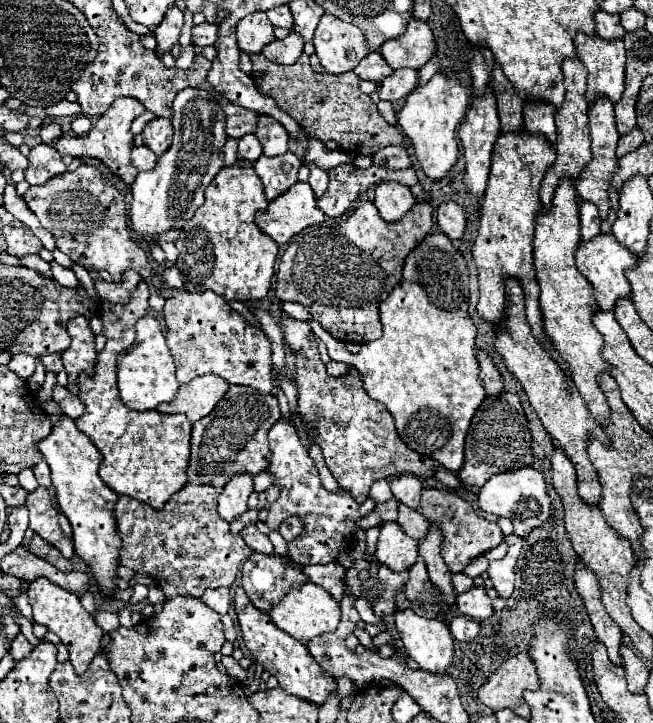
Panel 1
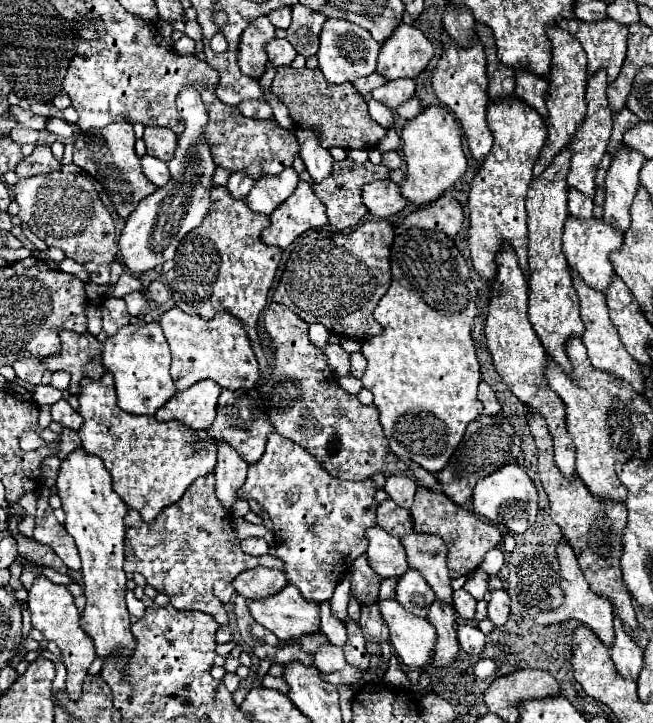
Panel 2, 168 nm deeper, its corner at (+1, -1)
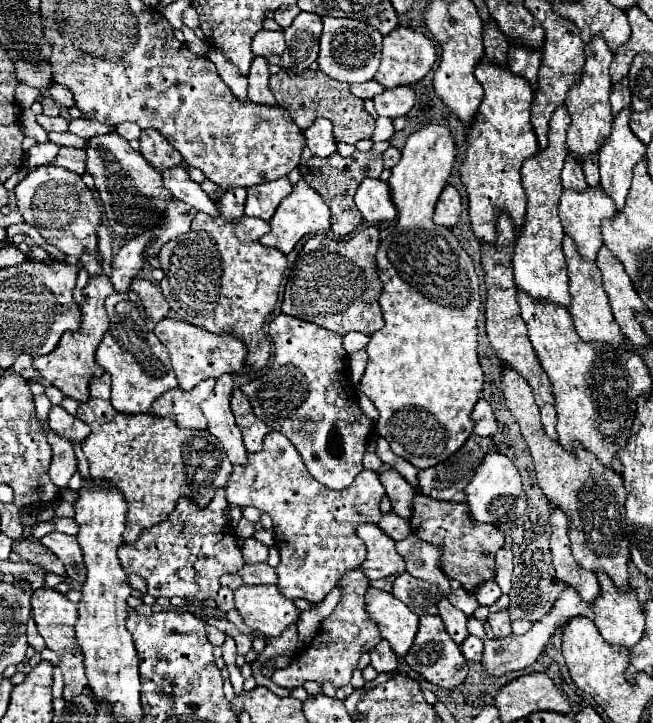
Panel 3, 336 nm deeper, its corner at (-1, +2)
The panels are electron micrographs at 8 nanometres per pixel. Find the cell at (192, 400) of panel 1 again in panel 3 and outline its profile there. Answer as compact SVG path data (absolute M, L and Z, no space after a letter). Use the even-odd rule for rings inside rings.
M209 378L191 390L173 388L169 392L165 392L165 396L159 396L153 402L153 414L157 414L157 416L173 414L177 426L205 430L207 424L205 424L205 416L201 412L201 402L213 392L213 386L215 386L215 380Z

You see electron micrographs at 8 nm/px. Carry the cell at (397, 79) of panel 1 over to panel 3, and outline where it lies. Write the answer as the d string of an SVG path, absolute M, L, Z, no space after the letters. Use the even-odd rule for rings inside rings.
M399 86L393 90L385 90L373 98L375 110L379 116L387 116L391 120L399 116L407 116L415 104L415 92L411 86Z

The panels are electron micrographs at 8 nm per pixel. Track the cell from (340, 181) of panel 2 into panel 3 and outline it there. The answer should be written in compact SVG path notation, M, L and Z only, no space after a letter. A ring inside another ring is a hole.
M355 150L353 156L343 158L339 152L331 154L329 158L311 158L309 162L299 166L299 172L303 176L303 180L321 194L321 198L327 202L327 206L331 208L331 232L335 236L347 236L351 234L361 222L361 214L357 210L357 206L353 204L353 196L359 188L359 184L367 178L367 176L375 176L379 178L379 174L383 172L383 158L381 154L377 154L375 150L369 152L359 152Z

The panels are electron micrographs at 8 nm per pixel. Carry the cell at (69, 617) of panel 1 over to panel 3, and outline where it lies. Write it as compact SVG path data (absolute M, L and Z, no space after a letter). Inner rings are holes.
M39 588L31 594L31 614L37 624L37 632L43 636L45 646L53 650L59 656L59 668L65 678L63 686L63 698L71 698L75 694L81 694L87 690L87 680L85 680L85 670L83 670L83 660L81 652L75 648L75 620L77 620L77 604L69 602L65 594L59 594L51 588Z

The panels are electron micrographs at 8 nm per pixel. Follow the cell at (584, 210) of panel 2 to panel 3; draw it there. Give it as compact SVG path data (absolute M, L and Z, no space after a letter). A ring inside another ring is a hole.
M569 156L565 160L561 180L563 180L565 188L575 188L575 190L581 190L581 188L585 190L587 188L587 182L585 182L585 176L583 176L583 170L581 170L581 162L573 160L573 156Z

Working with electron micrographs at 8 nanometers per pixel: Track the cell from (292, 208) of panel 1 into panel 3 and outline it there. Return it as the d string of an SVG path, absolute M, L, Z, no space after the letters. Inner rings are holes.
M299 180L293 186L291 194L285 196L285 200L281 200L281 204L277 206L273 218L269 220L271 232L261 238L261 244L269 246L269 248L277 248L283 254L289 254L305 234L317 234L317 232L329 230L329 218L331 218L331 210L323 202L323 198L313 188L309 188L309 184L305 180Z

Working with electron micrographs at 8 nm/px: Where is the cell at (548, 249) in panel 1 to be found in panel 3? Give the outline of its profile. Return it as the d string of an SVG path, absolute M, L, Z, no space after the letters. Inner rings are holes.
M559 106L551 120L549 120L549 144L545 150L539 150L531 158L527 158L521 166L521 178L523 188L527 192L527 216L523 226L517 230L515 238L515 254L513 254L513 272L515 272L515 284L525 290L533 298L551 300L555 304L569 306L569 286L567 286L567 264L565 256L561 252L561 240L563 240L563 226L557 216L559 196L563 192L561 186L561 168L567 158L565 138L567 128L571 120L565 106Z

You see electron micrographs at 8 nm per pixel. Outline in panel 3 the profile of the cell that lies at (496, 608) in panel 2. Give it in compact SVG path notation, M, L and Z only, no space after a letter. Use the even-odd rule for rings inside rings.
M507 610L505 612L497 612L497 614L489 614L487 622L489 622L495 638L505 638L505 636L511 634L511 620L509 620Z

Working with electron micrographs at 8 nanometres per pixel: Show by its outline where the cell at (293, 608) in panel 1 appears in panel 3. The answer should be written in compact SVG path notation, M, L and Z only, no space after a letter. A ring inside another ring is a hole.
M247 586L233 592L235 610L251 630L267 636L279 636L299 620L299 610L293 600L279 594L277 586Z

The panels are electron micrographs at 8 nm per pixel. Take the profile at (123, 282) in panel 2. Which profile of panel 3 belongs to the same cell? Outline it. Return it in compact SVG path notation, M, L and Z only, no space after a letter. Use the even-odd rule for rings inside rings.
M135 278L133 280L133 292L137 292L141 296L141 302L143 302L143 308L151 314L151 320L153 322L159 322L163 318L167 318L169 314L169 304L167 300L163 298L159 286L155 282L149 282L149 280L141 280L141 278Z

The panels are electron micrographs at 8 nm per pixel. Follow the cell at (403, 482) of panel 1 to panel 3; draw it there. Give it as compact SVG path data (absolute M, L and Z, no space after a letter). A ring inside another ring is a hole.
M385 470L379 472L379 480L385 486L385 492L391 500L391 508L397 516L409 520L411 518L411 510L413 510L413 496L415 490L413 486L395 470Z

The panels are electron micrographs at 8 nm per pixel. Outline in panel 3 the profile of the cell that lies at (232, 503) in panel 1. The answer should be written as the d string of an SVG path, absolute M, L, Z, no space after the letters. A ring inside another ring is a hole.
M229 374L219 376L215 390L211 392L211 398L207 398L201 404L201 410L209 422L209 432L221 440L221 444L227 450L227 456L231 464L245 464L247 450L241 440L241 432L235 424L233 412L231 412L231 394L233 394L233 380Z

